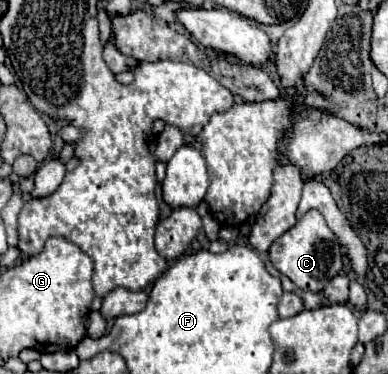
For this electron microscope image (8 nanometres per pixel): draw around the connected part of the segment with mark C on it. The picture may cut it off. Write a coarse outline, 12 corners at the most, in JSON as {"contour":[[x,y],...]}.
{"contour":[[309,210],[269,248],[295,286],[321,292],[343,268],[341,246]]}

